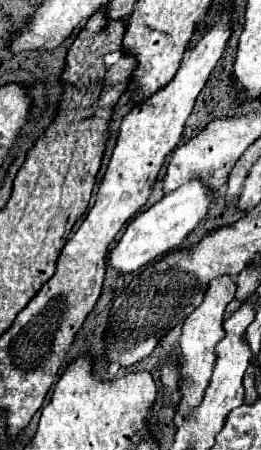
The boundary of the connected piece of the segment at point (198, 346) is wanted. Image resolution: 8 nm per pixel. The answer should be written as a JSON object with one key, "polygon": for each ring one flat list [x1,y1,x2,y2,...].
{"polygon":[[220,277,214,279,208,287,208,293,202,301,200,307,196,307,192,311,192,315,184,321,182,325,182,337,180,337,180,351,184,355,184,385,182,385,182,405,180,405,180,415,188,415,200,401,204,395,206,385,210,383,212,377,212,367,216,361,216,345,222,339,222,313,226,309,226,305,234,299,234,291,236,291,236,283,232,281,232,277]]}

